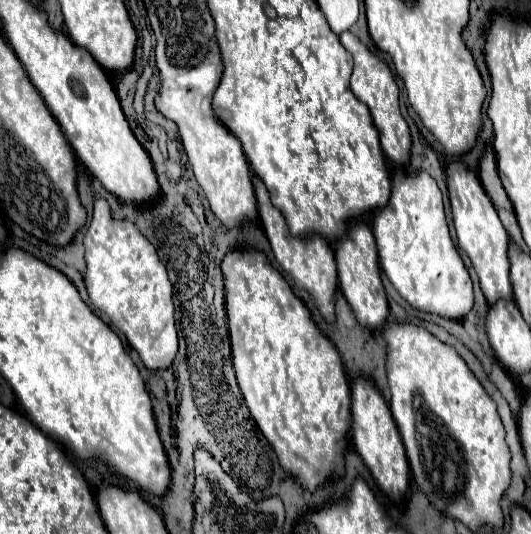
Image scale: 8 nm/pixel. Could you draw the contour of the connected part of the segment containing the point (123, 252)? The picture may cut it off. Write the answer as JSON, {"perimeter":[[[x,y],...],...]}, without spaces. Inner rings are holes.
{"perimeter":[[[96,199],[94,215],[84,235],[84,247],[88,265],[84,281],[90,303],[112,319],[148,369],[170,367],[178,351],[172,283],[154,245],[132,221],[114,221],[108,203]]]}

